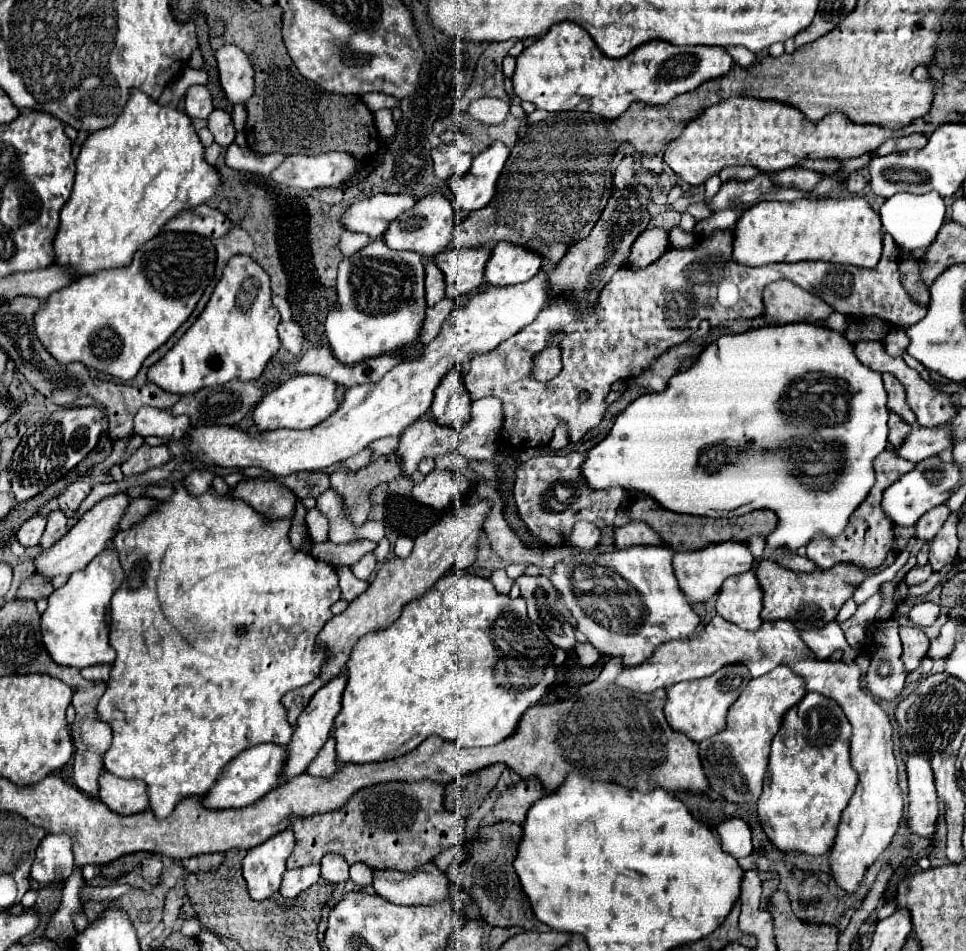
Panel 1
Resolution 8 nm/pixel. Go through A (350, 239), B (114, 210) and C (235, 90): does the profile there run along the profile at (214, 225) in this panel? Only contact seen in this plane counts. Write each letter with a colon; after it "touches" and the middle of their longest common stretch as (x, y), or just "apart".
A: apart
B: touches (183, 211)
C: apart

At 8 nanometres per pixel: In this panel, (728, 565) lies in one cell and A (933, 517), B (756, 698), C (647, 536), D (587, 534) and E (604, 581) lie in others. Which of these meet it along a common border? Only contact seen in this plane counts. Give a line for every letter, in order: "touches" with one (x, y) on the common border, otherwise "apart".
A: apart
B: apart
C: apart
D: apart
E: touches (678, 584)

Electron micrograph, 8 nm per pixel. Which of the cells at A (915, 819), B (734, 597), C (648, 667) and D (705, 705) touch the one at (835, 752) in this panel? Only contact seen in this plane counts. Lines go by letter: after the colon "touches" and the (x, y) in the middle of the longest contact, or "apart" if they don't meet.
A: apart
B: apart
C: touches (849, 754)
D: apart

